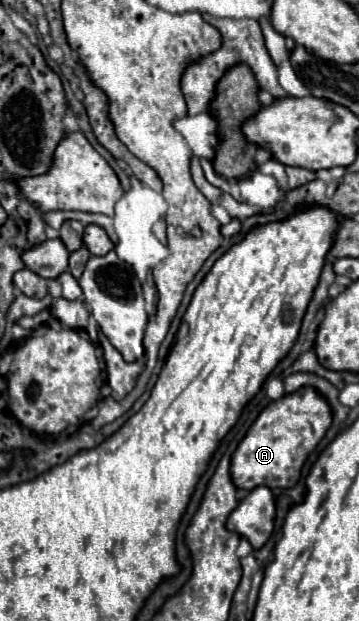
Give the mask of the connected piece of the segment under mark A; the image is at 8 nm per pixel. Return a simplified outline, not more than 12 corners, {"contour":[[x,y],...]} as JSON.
{"contour":[[315,387],[269,403],[231,457],[249,491],[295,487],[325,437]]}

